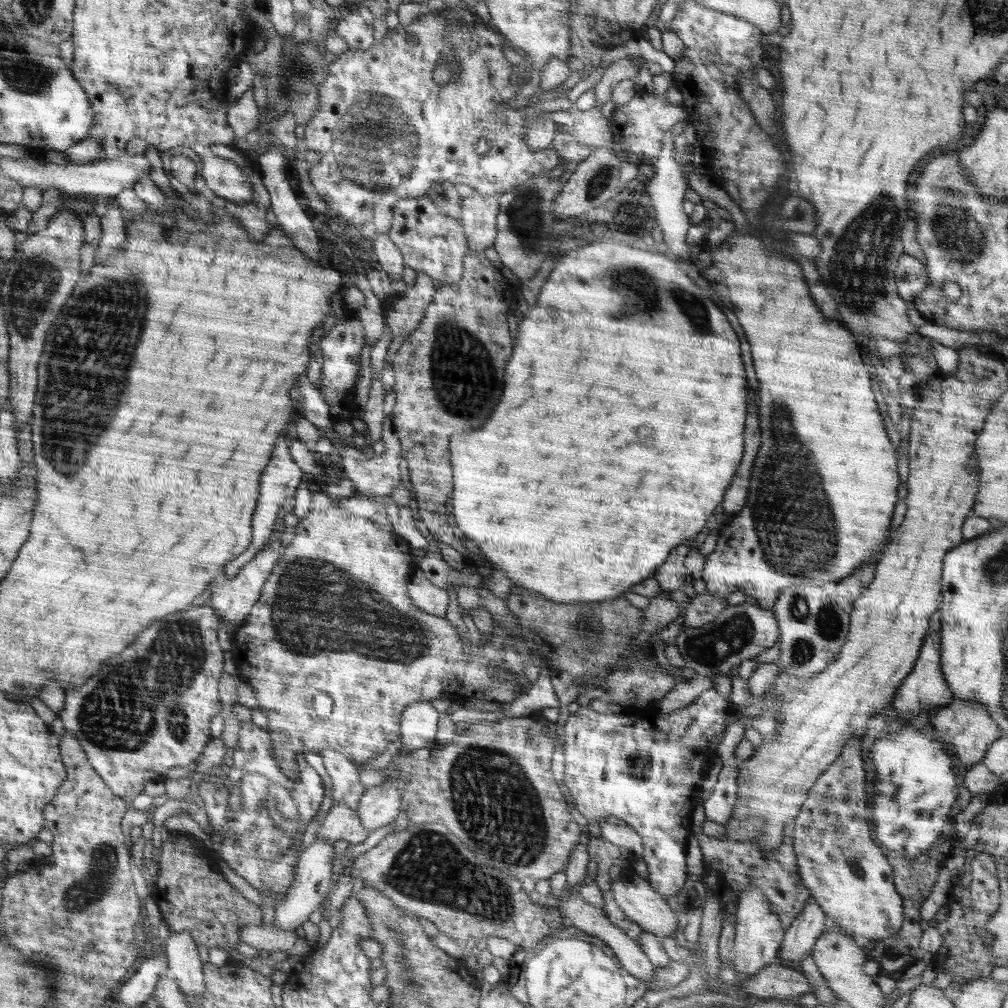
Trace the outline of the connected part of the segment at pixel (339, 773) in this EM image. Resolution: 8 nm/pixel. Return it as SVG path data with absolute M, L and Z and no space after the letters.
M325 748L319 755L322 756L324 767L334 785L332 801L345 804L356 811L360 798L366 793L364 786L360 783L357 764L331 748Z

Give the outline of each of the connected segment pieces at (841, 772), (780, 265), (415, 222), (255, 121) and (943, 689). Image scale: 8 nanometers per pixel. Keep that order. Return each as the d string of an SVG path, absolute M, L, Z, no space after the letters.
M854 737L844 746L839 760L828 766L803 802L802 812L791 825L799 874L811 898L816 900L828 918L858 940L882 941L894 937L905 922L902 898L896 892L893 868L874 841L874 828L870 824L868 798L866 798L866 764L862 764L862 740Z
M732 234L720 248L712 250L712 264L706 270L700 270L702 277L710 282L712 290L716 290L718 298L722 304L740 318L738 322L742 324L750 348L752 348L752 358L754 358L754 368L756 376L762 384L760 388L760 430L762 430L762 444L758 450L758 456L754 460L752 468L752 478L750 478L750 492L748 492L748 502L742 507L742 510L731 518L727 525L723 525L718 531L718 539L714 552L706 557L706 564L703 572L700 574L706 582L706 592L716 598L728 598L734 590L740 590L745 596L752 596L758 600L757 604L761 608L770 610L779 598L779 593L783 589L793 587L803 583L805 580L817 580L815 583L824 588L831 588L837 580L850 576L854 569L876 563L882 556L882 550L886 550L886 536L890 538L890 516L894 512L894 506L897 505L896 486L900 484L898 478L897 460L898 452L892 446L888 433L884 428L882 416L878 411L878 405L871 387L871 374L864 368L862 358L858 354L858 348L854 344L852 334L844 328L844 324L837 321L836 318L828 318L820 314L820 310L814 306L808 288L804 284L804 276L800 266L790 258L780 252L776 252L770 246L764 246L760 236L746 236L746 234Z
M406 198L394 206L394 221L387 232L402 253L403 263L416 273L430 275L436 289L451 287L463 278L467 253L467 235L459 218L440 212L428 198Z
M247 90L239 99L230 104L227 110L227 123L236 131L238 142L244 142L248 132L260 125L261 112L253 92Z
M928 633L919 651L920 654L916 659L912 672L900 683L893 696L892 704L900 718L899 723L909 721L912 716L918 715L922 710L928 712L934 707L946 706L953 699L952 691L941 669L941 638L939 633Z

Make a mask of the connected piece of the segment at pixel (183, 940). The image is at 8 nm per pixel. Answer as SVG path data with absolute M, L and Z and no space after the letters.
M187 930L172 932L164 943L169 973L178 982L179 990L190 998L203 996L205 980L198 943Z

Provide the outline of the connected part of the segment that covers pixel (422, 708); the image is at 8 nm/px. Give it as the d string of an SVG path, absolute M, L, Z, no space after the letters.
M413 702L401 714L401 741L411 751L435 745L439 712L431 702Z

